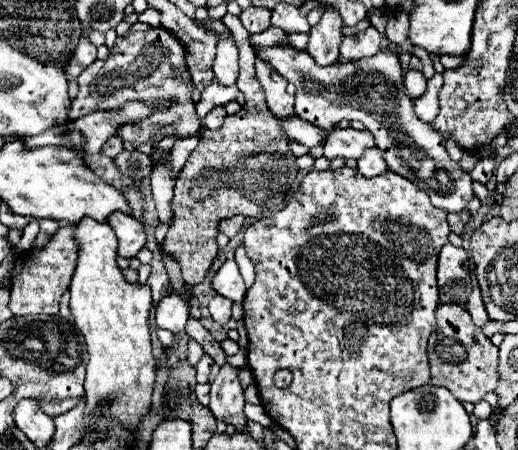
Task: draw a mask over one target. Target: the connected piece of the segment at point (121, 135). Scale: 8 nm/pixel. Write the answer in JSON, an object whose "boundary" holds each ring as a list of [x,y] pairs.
{"boundary":[[[136,21],[126,37],[118,37],[114,47],[110,49],[108,59],[94,61],[84,73],[78,77],[78,95],[72,101],[72,109],[68,119],[78,119],[98,109],[116,111],[122,109],[126,103],[144,101],[148,107],[154,109],[152,115],[140,121],[118,125],[116,137],[122,141],[138,143],[158,143],[166,137],[188,139],[194,137],[201,128],[201,122],[196,113],[196,103],[192,99],[194,81],[186,67],[188,51],[184,43],[166,27],[152,27],[146,23]]]}

